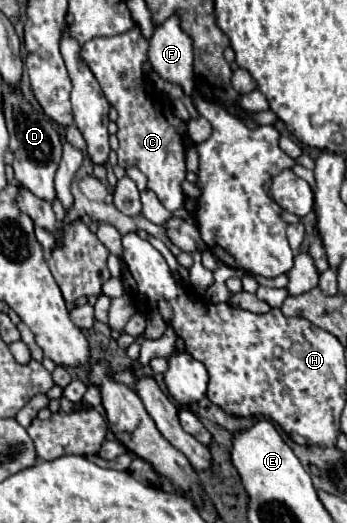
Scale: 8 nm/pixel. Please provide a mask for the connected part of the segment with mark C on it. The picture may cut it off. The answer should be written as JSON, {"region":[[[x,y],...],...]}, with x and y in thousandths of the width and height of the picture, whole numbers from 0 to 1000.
{"region":[[[401,54],[320,69],[320,73],[268,73],[233,88],[233,111],[262,130],[280,149],[303,187],[343,214],[343,287],[337,306],[343,317],[372,321],[395,317],[429,344],[424,359],[435,359],[481,402],[510,402],[533,390],[533,371],[522,363],[522,348],[533,344],[533,287],[550,279],[539,260],[539,233],[516,229],[481,203],[441,187],[441,172],[429,168],[412,145],[412,119],[424,115],[429,80],[406,69]]]}

